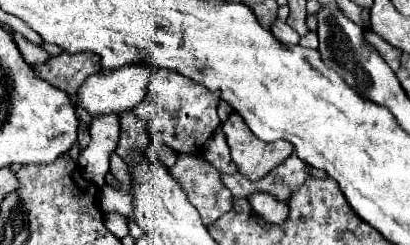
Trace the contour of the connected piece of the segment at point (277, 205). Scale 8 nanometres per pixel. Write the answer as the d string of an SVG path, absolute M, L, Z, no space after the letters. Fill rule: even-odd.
M255 193L253 195L253 209L267 223L283 225L289 219L289 207L281 201L275 201L271 195L265 195L265 193Z

